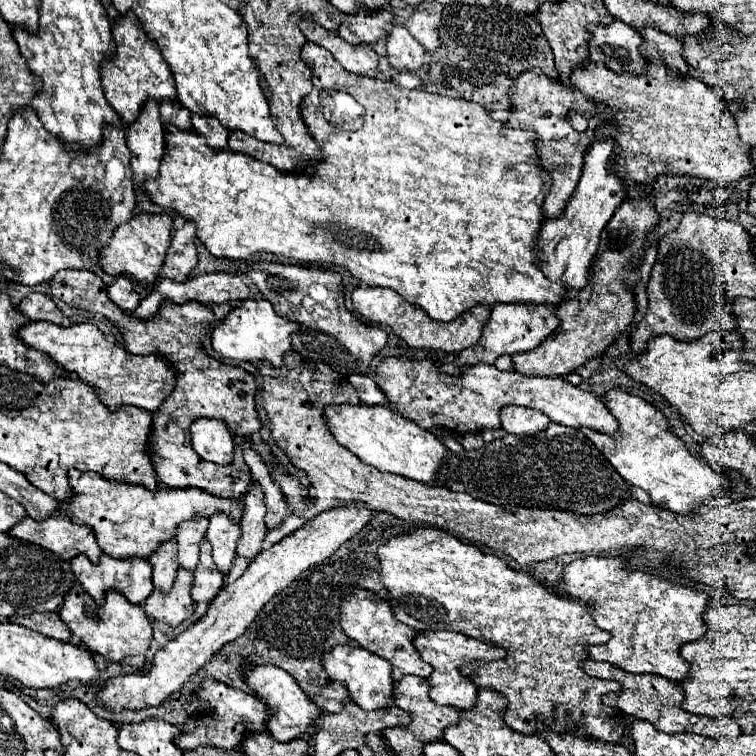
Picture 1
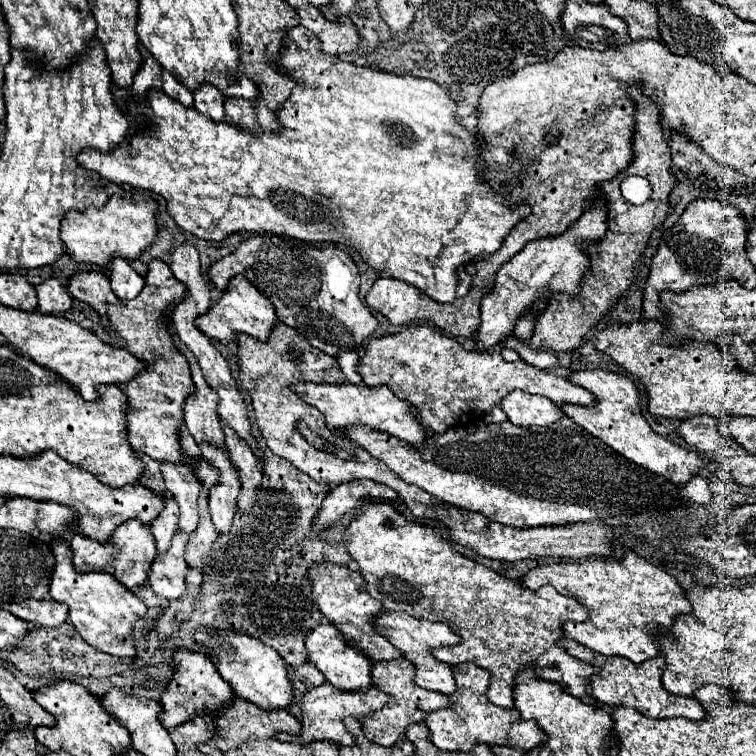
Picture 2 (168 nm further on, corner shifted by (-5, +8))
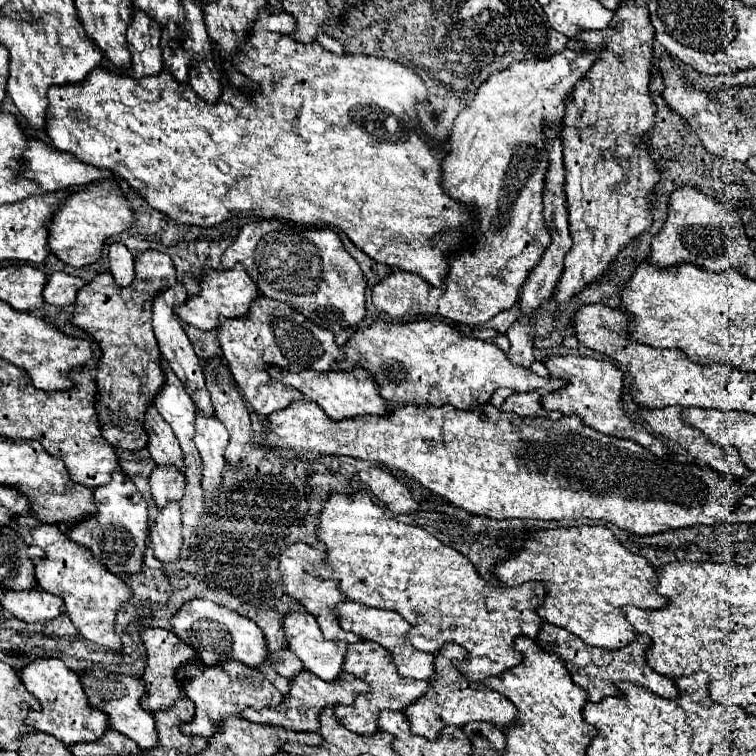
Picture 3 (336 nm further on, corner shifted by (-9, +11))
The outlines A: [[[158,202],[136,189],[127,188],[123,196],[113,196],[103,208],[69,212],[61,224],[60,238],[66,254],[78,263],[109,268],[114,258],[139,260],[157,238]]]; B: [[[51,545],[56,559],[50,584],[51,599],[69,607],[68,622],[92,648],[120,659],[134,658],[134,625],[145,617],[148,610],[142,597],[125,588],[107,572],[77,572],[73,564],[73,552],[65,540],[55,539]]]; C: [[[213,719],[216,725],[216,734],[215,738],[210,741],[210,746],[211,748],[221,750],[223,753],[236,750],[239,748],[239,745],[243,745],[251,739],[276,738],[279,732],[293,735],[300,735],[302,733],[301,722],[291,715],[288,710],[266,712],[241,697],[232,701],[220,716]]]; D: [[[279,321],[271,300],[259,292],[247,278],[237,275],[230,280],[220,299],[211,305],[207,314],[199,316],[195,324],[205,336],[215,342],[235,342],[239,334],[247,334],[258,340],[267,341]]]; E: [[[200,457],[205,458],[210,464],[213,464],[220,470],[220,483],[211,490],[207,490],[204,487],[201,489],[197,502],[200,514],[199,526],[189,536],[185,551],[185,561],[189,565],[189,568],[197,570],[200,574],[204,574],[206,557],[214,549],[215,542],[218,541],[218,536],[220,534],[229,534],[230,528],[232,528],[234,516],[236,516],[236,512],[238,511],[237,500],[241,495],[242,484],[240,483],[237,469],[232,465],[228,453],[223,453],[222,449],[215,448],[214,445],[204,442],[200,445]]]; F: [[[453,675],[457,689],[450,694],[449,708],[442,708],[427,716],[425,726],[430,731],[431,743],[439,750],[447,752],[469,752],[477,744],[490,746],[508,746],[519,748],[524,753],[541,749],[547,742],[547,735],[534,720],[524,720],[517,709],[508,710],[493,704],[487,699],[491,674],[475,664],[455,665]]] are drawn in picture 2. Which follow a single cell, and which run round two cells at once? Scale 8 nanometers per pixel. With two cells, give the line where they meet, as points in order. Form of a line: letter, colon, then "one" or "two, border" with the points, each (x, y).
A: one
B: one
C: one
D: one
E: two, border (209, 490), (207, 495), (208, 511), (212, 524), (220, 533)
F: one

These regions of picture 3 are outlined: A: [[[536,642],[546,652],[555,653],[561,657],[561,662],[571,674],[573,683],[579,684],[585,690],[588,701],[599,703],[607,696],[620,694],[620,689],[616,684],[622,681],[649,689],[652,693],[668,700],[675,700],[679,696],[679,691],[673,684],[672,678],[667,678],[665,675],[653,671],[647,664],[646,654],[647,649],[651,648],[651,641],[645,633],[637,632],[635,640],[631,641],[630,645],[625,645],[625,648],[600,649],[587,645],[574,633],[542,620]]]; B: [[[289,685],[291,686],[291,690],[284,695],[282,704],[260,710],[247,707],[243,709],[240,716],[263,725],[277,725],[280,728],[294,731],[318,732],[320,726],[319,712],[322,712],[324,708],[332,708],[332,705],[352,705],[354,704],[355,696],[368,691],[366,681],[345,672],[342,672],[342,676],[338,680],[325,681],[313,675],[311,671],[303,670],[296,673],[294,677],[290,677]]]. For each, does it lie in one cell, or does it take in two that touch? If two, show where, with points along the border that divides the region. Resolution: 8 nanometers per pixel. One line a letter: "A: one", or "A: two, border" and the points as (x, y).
A: one
B: one

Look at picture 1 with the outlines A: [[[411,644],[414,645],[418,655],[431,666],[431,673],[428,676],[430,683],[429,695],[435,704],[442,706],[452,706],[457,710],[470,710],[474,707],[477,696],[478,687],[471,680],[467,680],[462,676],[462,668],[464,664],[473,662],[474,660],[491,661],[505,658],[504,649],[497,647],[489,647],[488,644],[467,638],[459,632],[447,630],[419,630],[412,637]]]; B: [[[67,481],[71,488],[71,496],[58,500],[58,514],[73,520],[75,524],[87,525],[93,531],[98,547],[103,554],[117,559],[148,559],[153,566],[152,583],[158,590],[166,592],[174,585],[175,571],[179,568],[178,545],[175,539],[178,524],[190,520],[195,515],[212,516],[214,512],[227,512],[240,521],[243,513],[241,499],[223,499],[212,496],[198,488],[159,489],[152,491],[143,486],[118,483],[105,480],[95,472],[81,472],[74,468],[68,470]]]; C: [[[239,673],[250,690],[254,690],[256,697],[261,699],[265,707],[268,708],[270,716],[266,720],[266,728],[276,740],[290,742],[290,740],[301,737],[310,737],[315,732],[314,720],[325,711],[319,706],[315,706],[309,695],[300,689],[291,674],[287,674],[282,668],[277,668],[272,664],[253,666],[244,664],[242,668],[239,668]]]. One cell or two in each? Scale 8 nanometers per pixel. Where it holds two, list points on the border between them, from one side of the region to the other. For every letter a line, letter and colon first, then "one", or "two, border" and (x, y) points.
A: one
B: two, border (174, 537), (164, 540), (146, 558)
C: one

